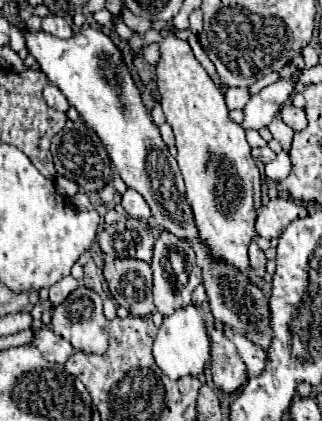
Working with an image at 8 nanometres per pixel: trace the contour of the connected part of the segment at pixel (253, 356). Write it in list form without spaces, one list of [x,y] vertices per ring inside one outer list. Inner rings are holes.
[[[224,329],[224,333],[236,345],[242,361],[246,363],[248,377],[262,375],[264,373],[264,365],[266,365],[266,353],[262,349],[256,349],[256,345],[252,345],[250,341],[244,341],[244,337],[236,337],[236,333],[232,333],[232,329]]]

